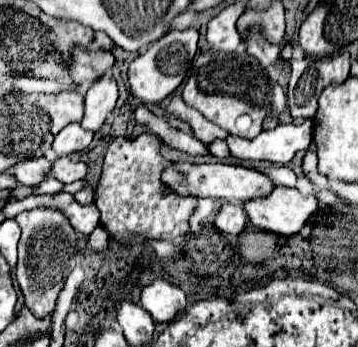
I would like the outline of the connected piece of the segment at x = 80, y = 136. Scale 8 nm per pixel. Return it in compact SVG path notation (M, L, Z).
M70 123L68 127L64 127L64 129L58 133L58 137L54 139L52 149L54 149L54 153L56 153L58 157L72 155L72 153L76 153L76 151L86 149L86 147L90 145L90 141L92 141L92 135L94 135L94 133L82 129L80 123Z

